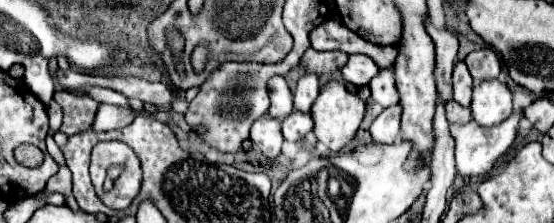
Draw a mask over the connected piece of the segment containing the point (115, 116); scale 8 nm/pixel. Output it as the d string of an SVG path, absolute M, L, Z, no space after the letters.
M100 105L96 119L92 123L94 131L112 131L122 129L130 125L130 119L134 119L134 111L130 107L114 107L114 105Z

